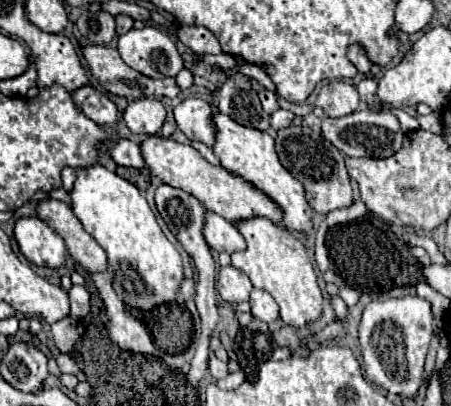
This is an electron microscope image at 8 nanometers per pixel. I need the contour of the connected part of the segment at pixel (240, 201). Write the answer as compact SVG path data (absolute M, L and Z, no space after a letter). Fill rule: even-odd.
M154 135L154 137L144 139L142 153L144 153L146 165L152 175L160 177L166 185L184 189L190 195L198 197L202 201L202 205L206 205L208 211L214 211L232 223L248 221L254 217L266 217L274 225L282 225L284 211L276 201L272 201L264 191L260 191L258 187L254 187L252 183L248 183L240 175L236 175L224 167L208 163L194 147L176 143L172 139L164 139L160 135Z

